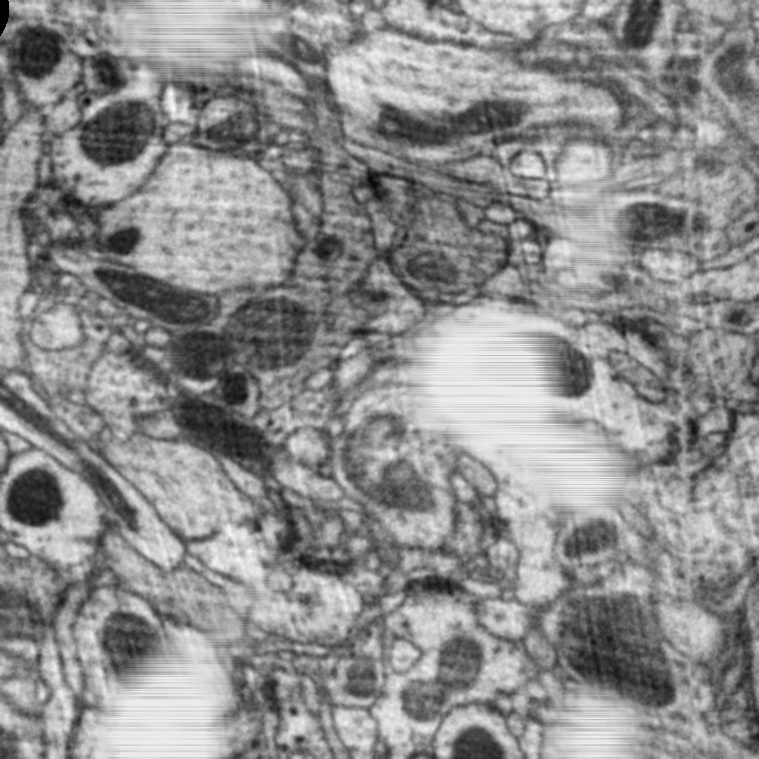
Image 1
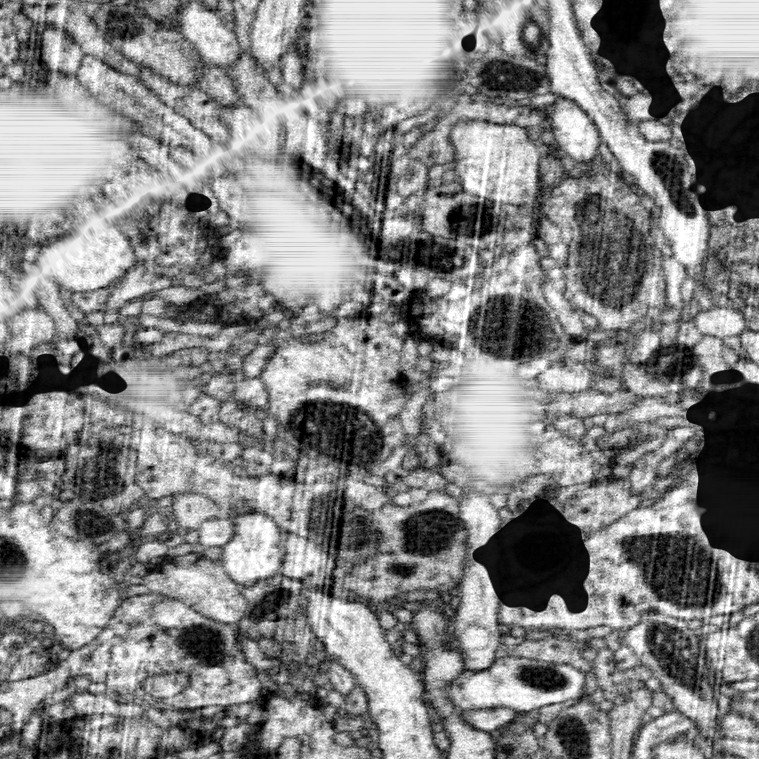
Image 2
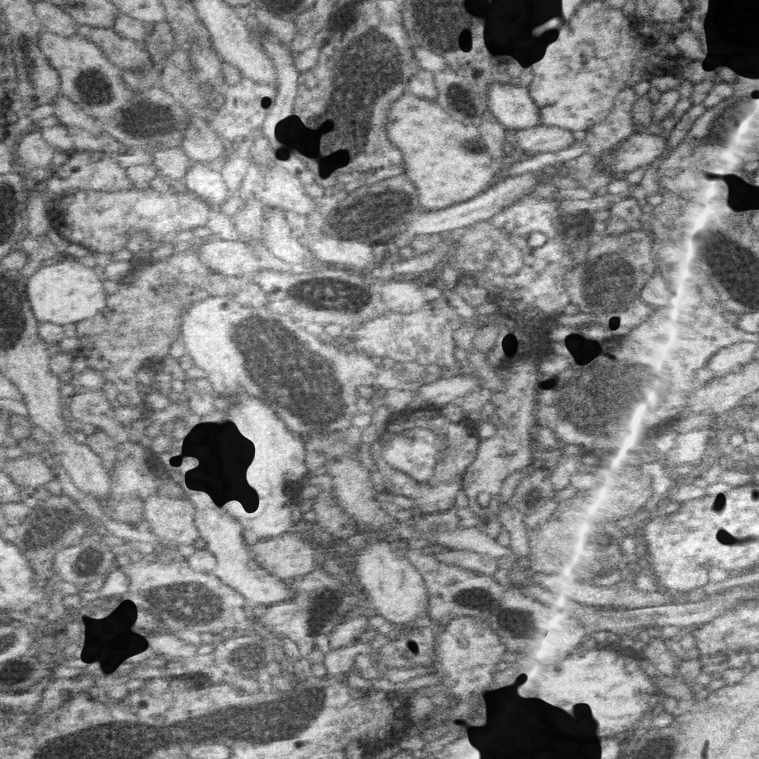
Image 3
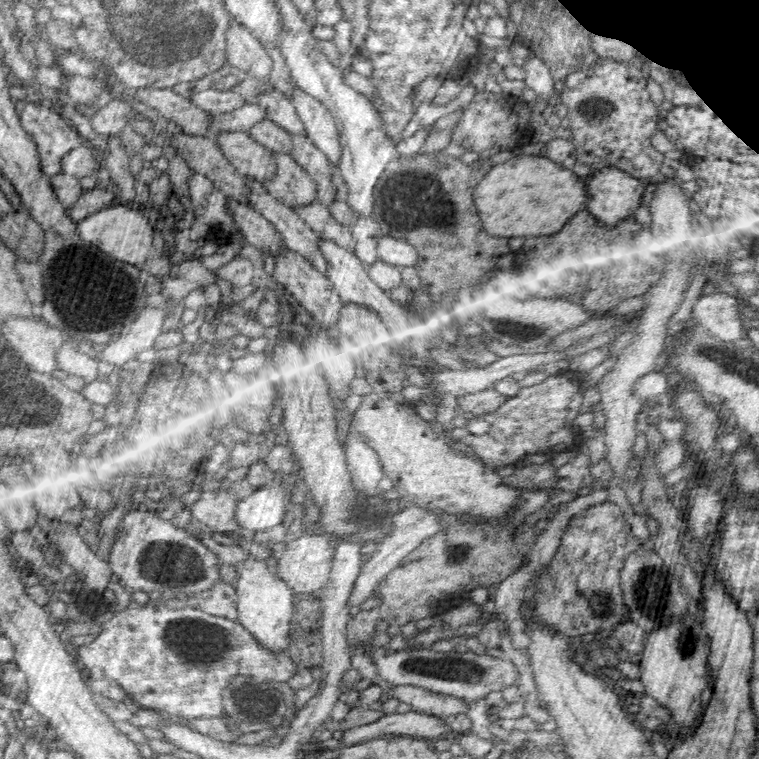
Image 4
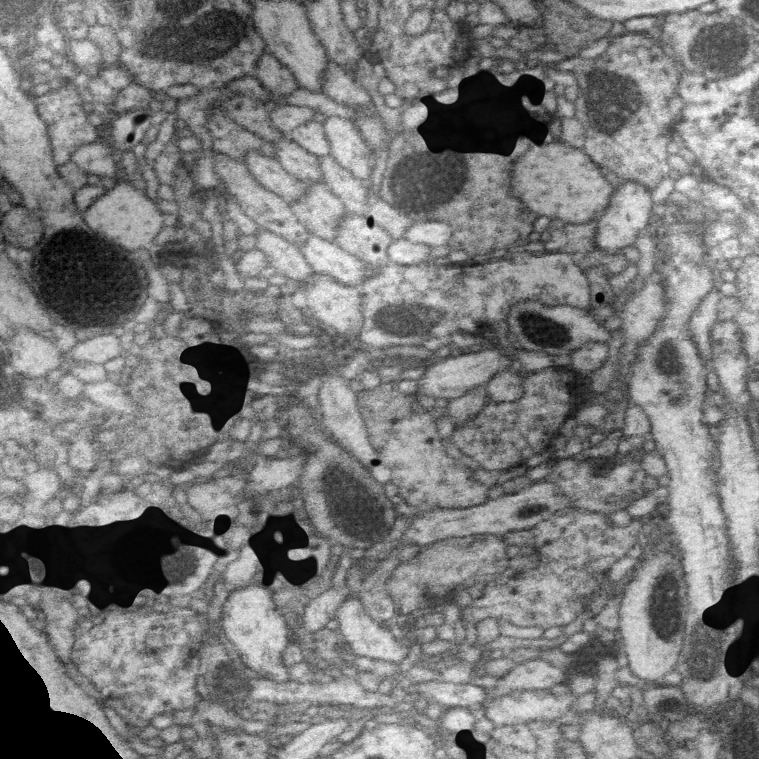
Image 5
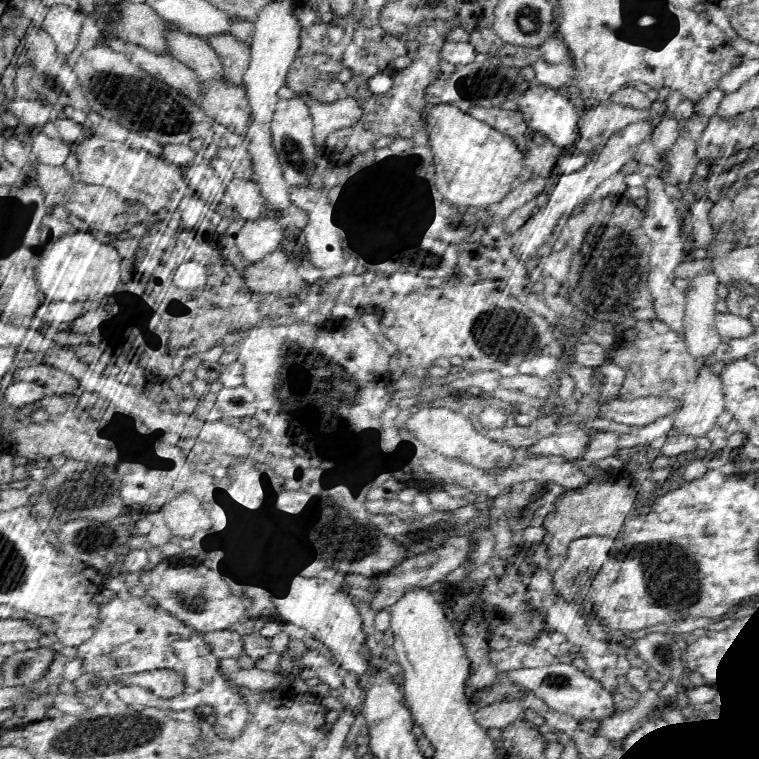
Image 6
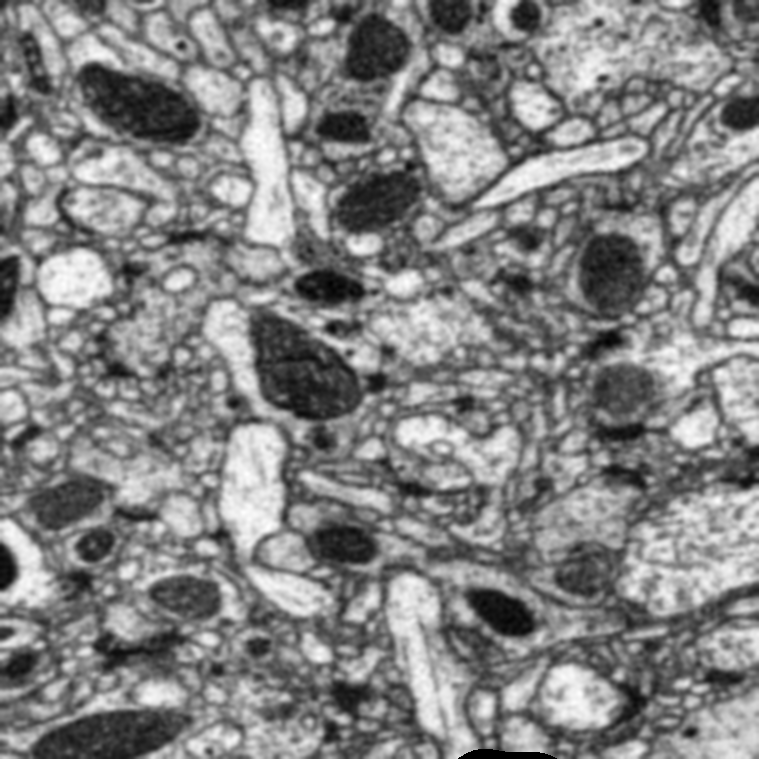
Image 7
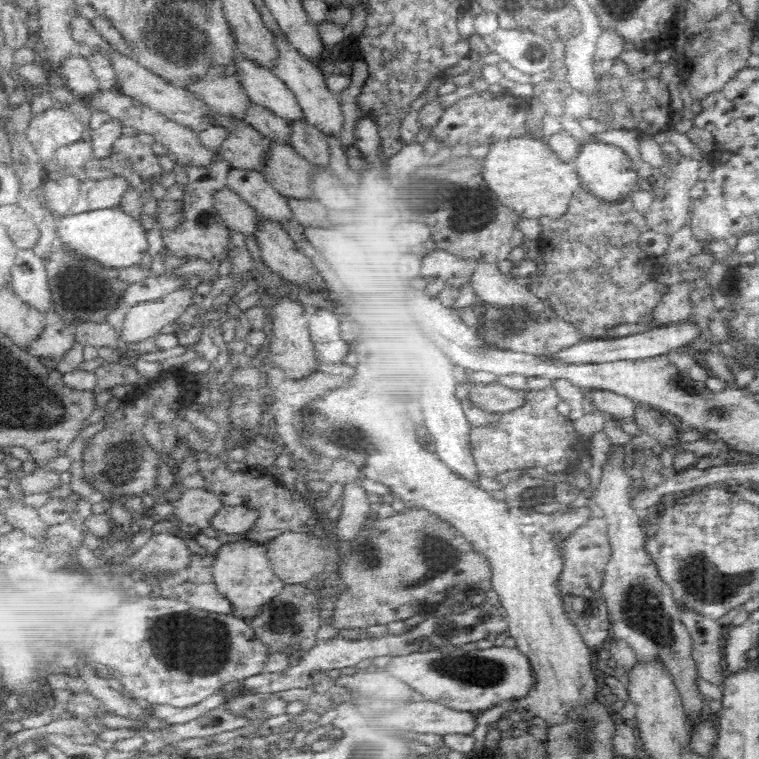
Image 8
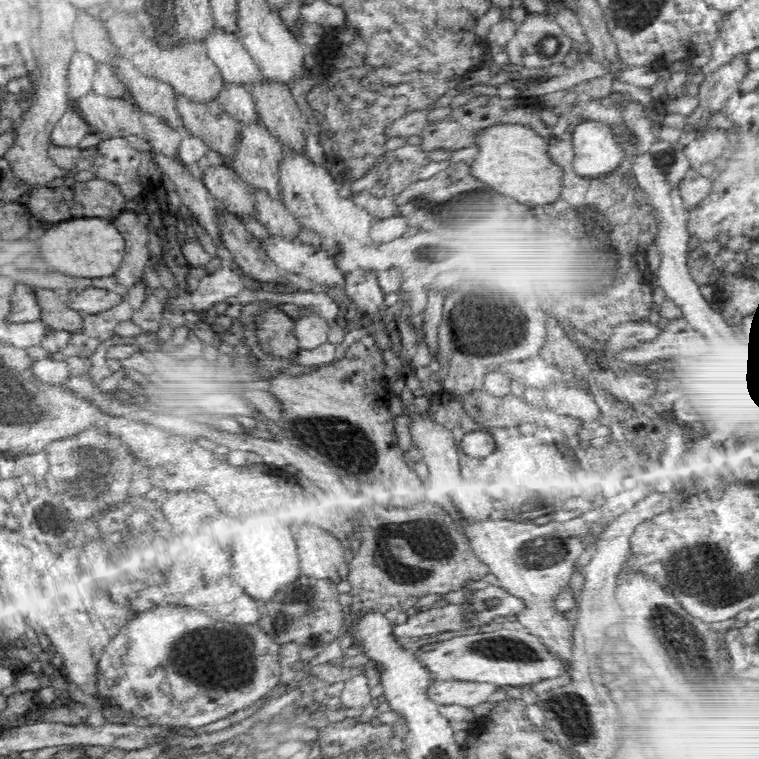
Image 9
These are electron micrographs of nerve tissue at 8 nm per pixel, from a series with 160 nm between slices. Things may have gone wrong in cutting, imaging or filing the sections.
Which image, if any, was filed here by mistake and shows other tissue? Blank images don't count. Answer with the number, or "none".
1

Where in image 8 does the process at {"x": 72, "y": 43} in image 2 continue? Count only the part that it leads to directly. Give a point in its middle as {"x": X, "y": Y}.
{"x": 79, "y": 79}

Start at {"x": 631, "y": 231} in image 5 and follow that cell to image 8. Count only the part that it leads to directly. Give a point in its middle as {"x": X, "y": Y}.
{"x": 603, "y": 169}

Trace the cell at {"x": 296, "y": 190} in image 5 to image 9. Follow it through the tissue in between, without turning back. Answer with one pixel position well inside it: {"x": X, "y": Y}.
{"x": 208, "y": 122}

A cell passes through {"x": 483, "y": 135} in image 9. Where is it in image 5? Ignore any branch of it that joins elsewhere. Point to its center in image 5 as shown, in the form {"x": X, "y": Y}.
{"x": 552, "y": 180}

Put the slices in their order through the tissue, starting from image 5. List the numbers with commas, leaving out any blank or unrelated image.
5, 4, 8, 9, 2, 6, 7, 3

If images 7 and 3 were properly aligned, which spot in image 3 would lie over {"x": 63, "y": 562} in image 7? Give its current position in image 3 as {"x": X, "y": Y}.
{"x": 60, "y": 570}

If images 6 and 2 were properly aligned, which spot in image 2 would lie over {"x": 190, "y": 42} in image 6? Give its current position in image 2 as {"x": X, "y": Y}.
{"x": 184, "y": 45}

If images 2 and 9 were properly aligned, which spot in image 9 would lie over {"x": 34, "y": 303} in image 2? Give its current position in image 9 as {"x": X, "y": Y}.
{"x": 20, "y": 303}

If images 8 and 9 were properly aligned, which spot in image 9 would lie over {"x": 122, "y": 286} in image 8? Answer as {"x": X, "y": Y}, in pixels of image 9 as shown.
{"x": 113, "y": 286}

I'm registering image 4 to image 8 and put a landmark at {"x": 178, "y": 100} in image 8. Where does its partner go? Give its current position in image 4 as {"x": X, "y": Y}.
{"x": 164, "y": 98}

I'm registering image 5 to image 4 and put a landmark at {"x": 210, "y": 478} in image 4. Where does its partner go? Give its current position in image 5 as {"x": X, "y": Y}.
{"x": 199, "y": 473}

